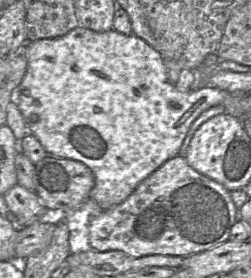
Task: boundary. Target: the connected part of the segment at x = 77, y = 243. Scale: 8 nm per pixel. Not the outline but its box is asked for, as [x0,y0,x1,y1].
[48,199,102,254]

